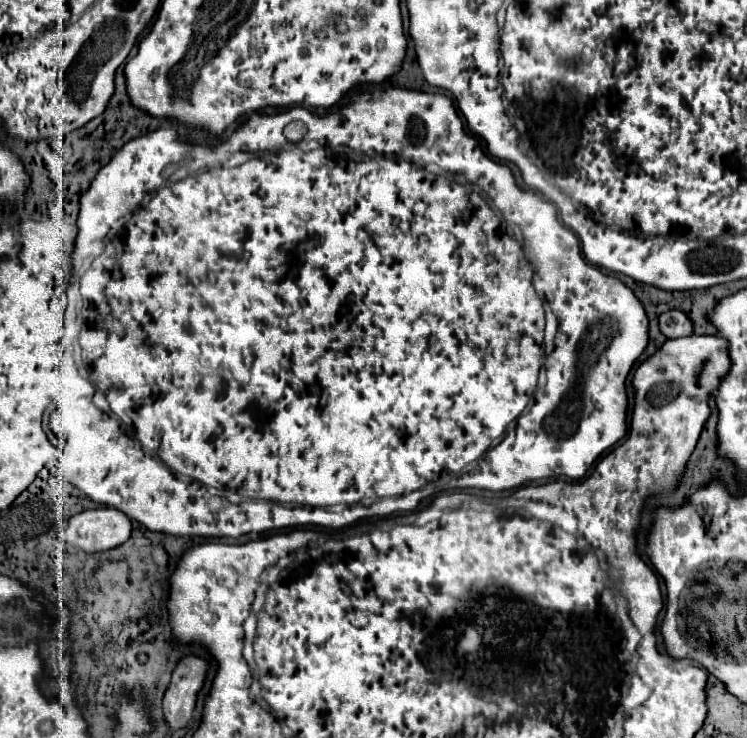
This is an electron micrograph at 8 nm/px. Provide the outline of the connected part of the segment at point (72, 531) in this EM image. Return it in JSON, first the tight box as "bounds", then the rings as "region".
{"bounds":[64,507,130,553],"region":[[[98,507],[70,517],[64,529],[64,543],[86,553],[108,551],[130,537],[130,519],[114,507]]]}

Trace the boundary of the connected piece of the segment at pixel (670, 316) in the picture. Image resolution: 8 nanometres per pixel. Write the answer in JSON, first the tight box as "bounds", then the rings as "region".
{"bounds":[660,311,692,339],"region":[[[666,311],[660,315],[660,331],[668,339],[692,335],[692,323],[682,311]]]}

